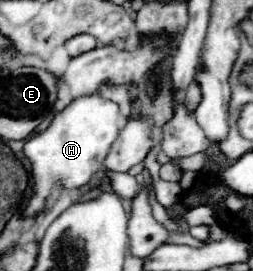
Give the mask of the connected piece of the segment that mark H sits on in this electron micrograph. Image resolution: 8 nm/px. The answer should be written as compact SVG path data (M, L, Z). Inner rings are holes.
M89 95L71 101L63 113L57 113L53 117L53 123L47 131L31 137L25 143L23 151L33 165L35 187L33 187L31 201L23 211L23 217L31 217L39 209L45 209L51 191L59 183L71 191L83 187L89 181L89 177L97 169L101 169L101 161L109 153L111 143L117 139L121 125L123 125L123 117L119 113L119 107L113 101L103 99L101 95Z

